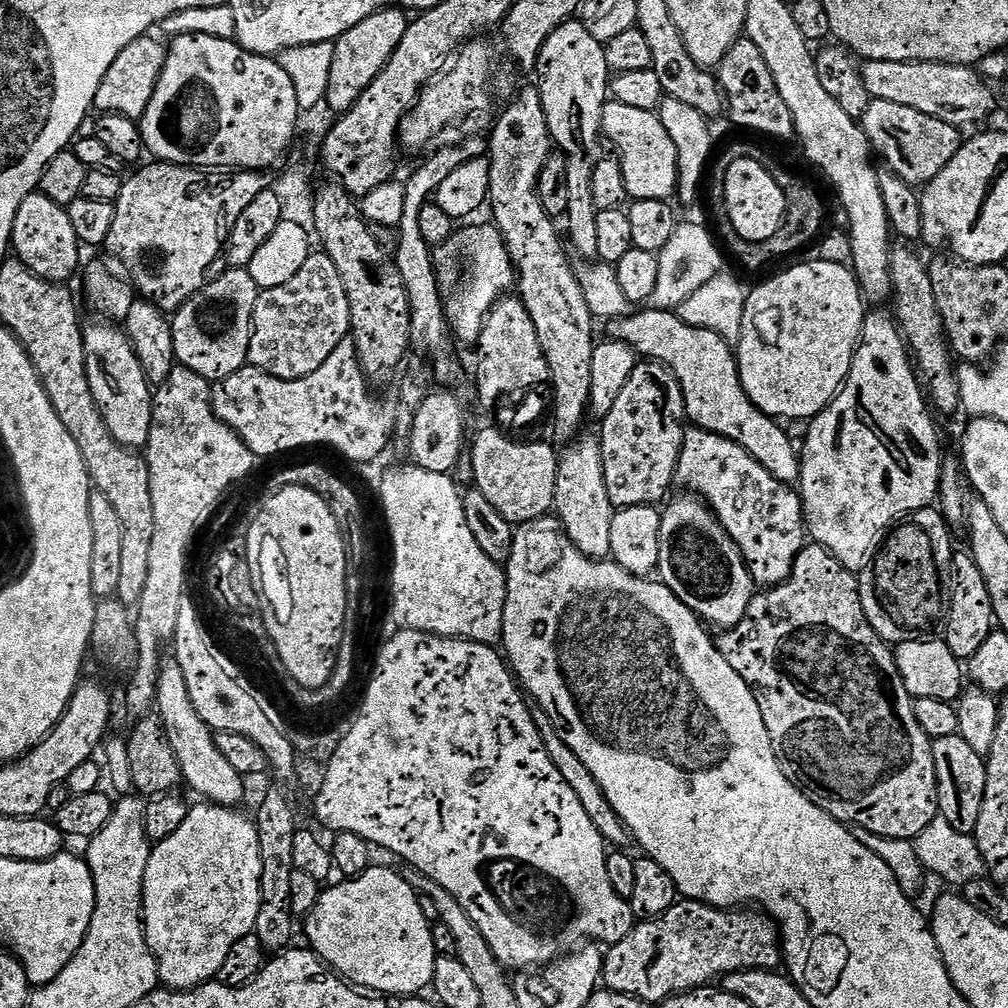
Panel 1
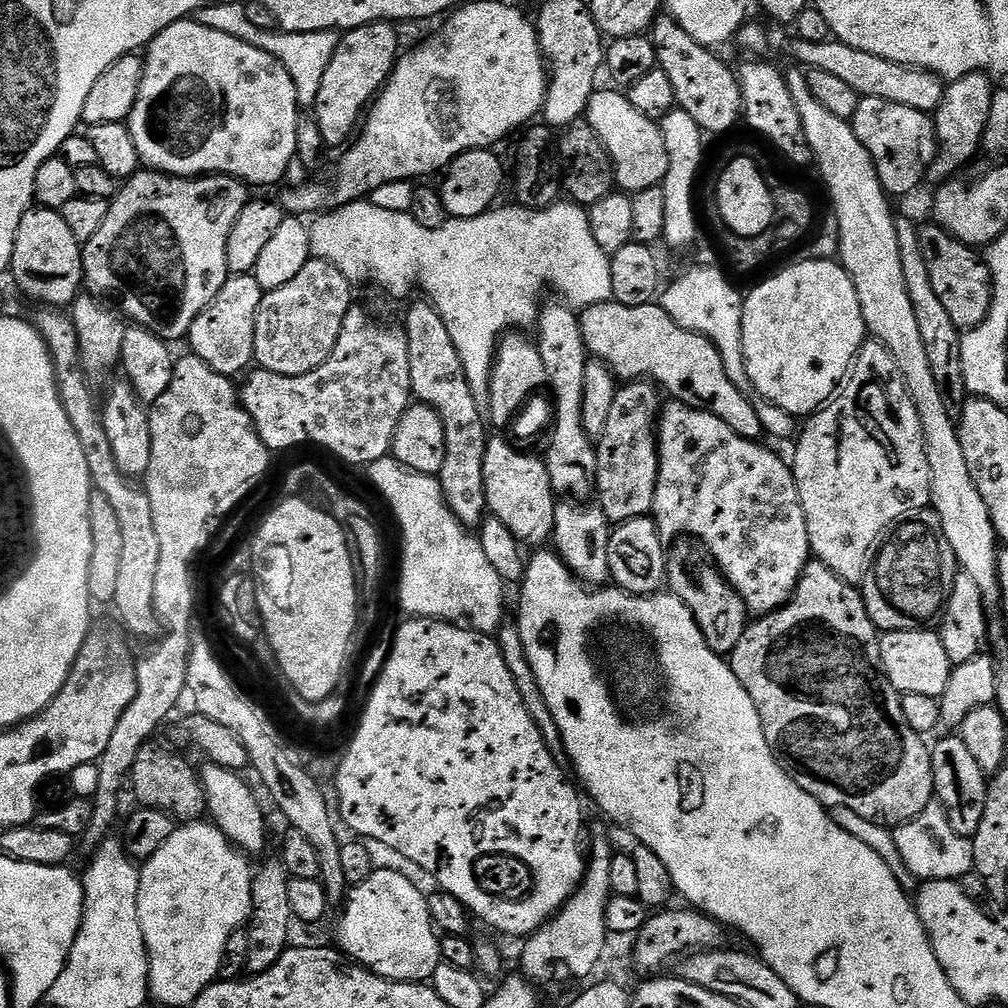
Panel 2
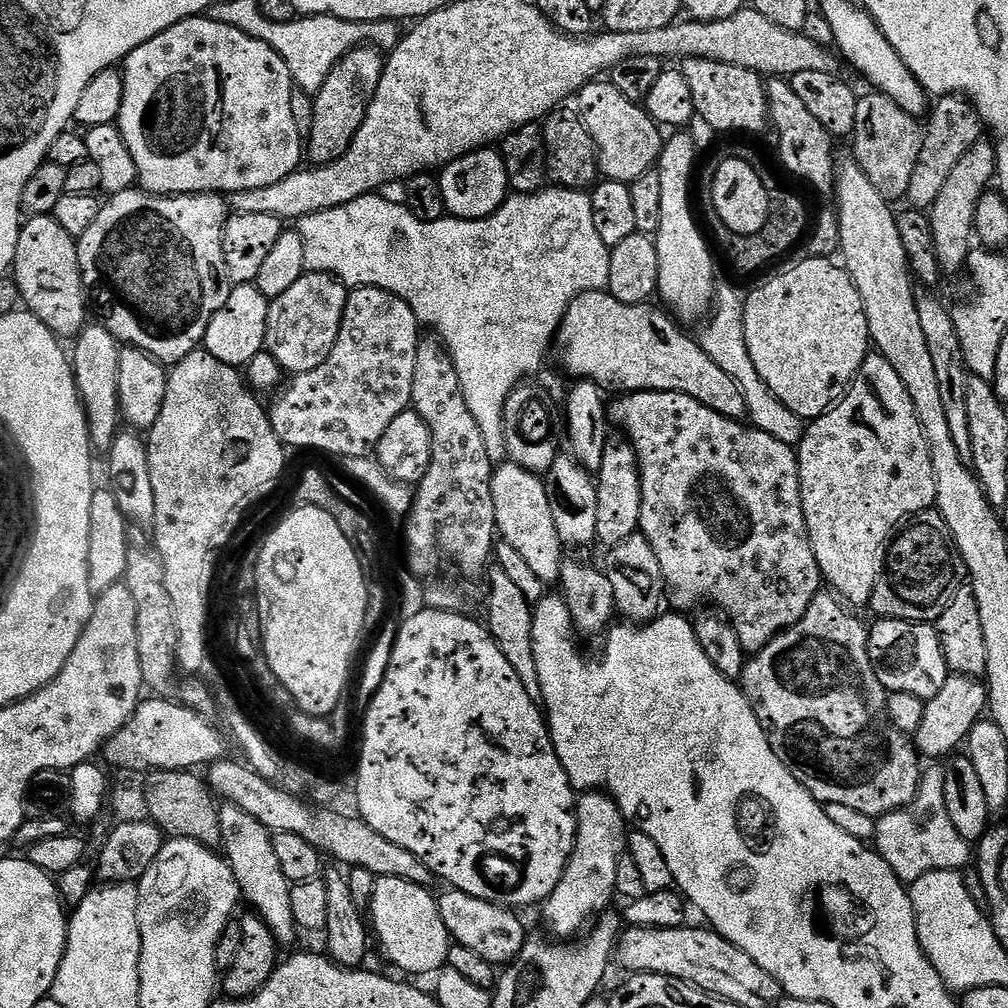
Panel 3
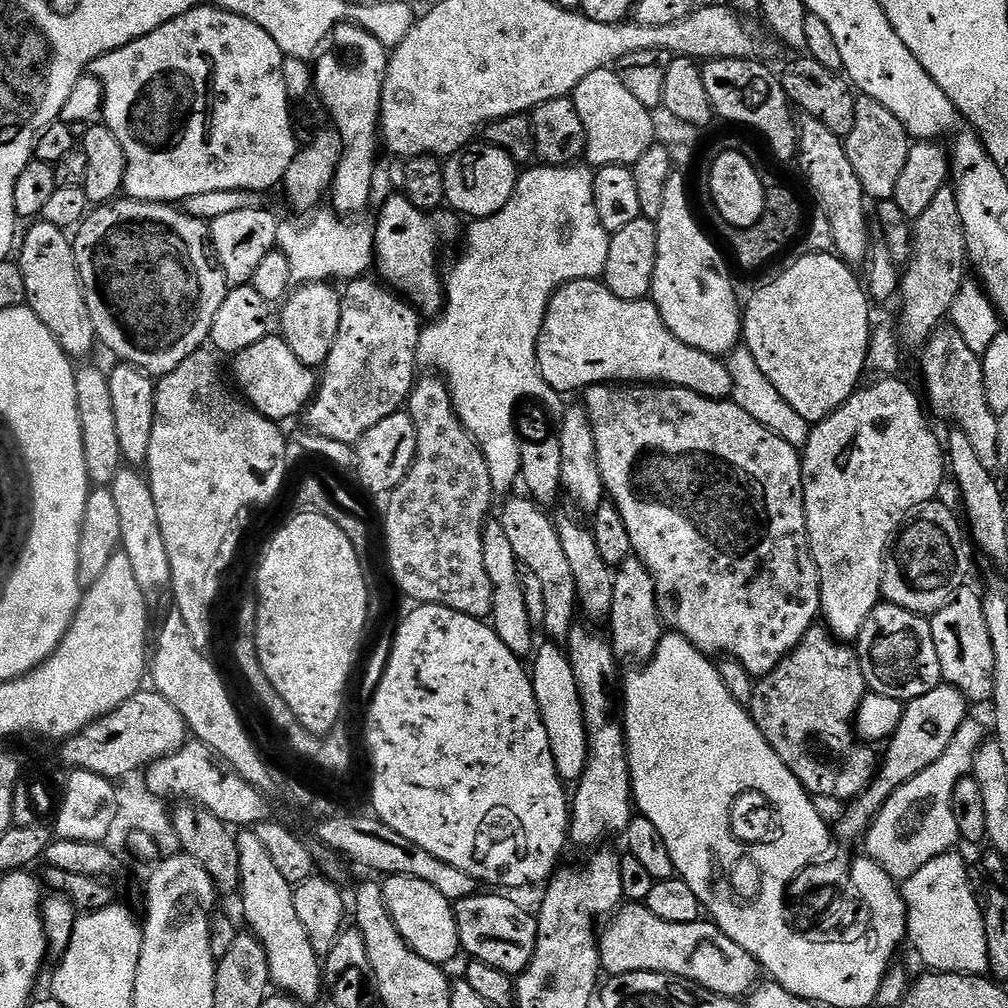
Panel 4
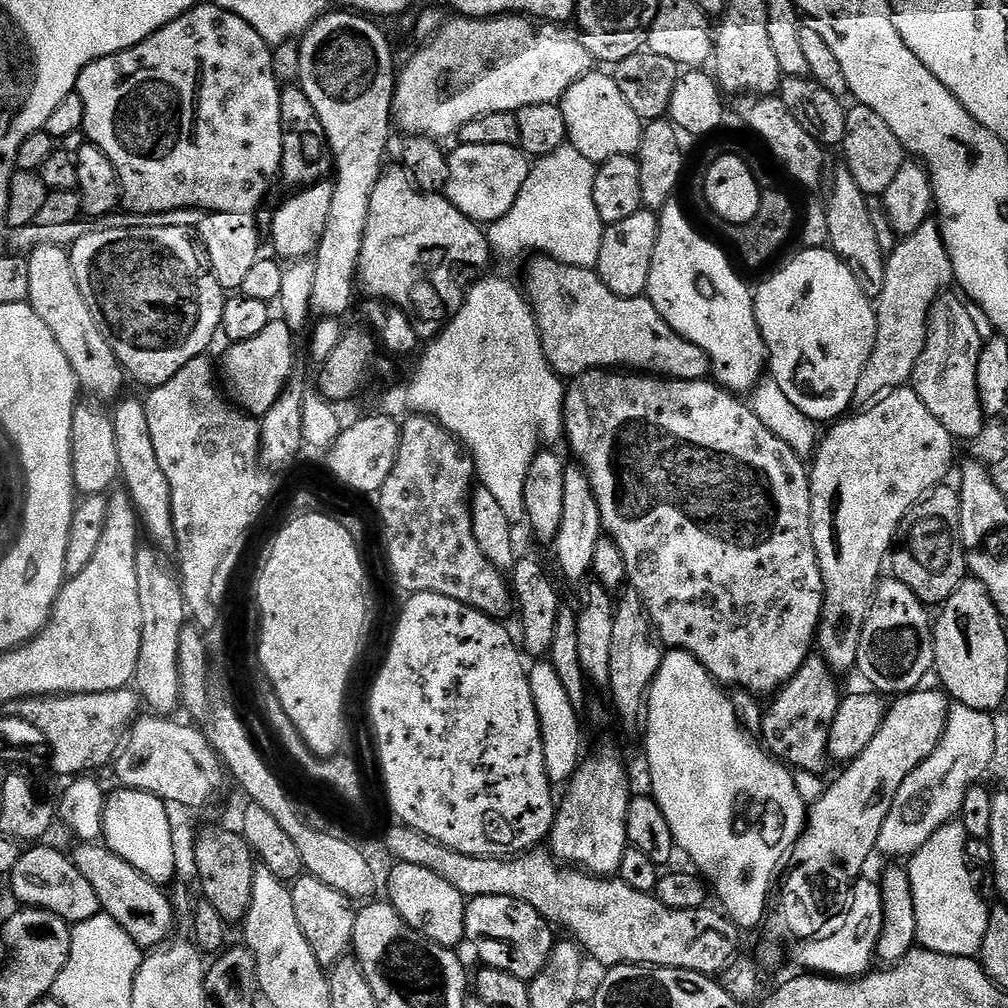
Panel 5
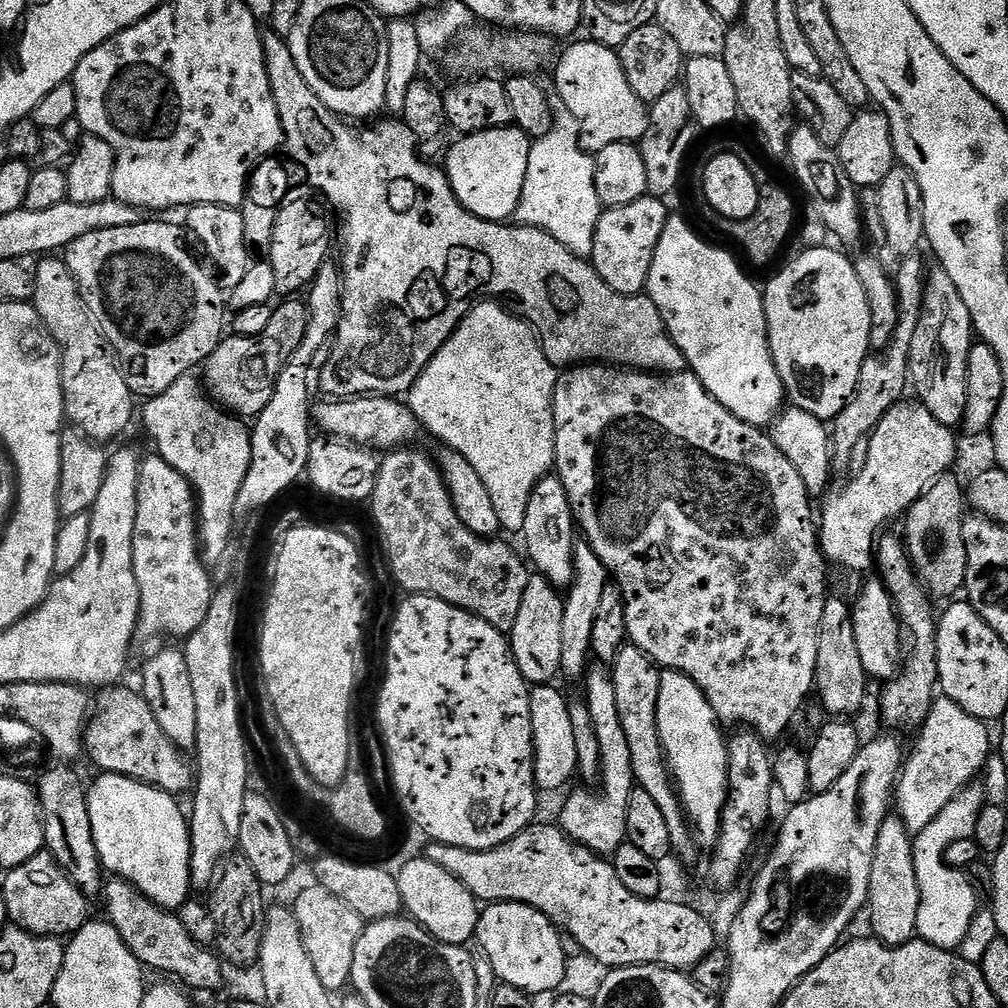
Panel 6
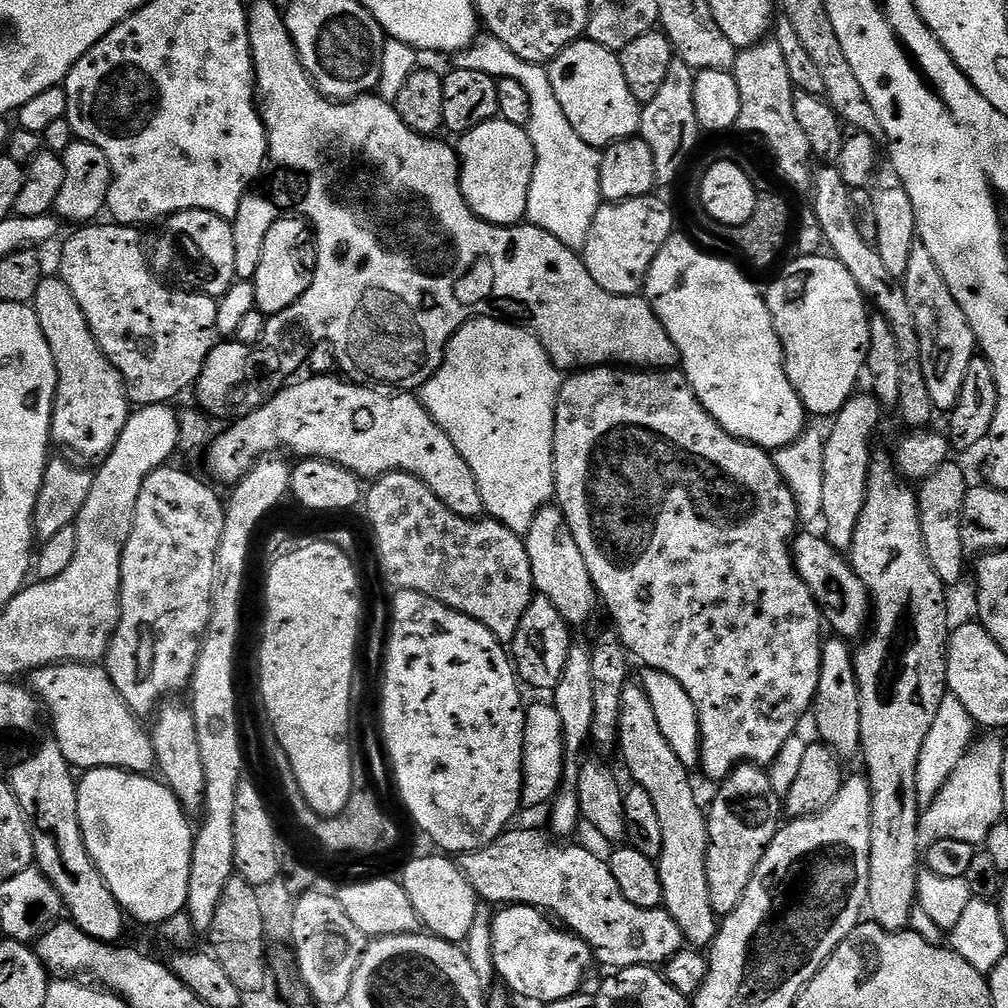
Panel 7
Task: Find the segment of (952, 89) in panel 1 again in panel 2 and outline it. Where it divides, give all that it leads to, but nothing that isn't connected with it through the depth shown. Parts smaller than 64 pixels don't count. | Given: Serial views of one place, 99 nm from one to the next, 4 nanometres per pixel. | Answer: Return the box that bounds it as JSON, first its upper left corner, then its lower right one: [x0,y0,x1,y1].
[796,38,945,113]

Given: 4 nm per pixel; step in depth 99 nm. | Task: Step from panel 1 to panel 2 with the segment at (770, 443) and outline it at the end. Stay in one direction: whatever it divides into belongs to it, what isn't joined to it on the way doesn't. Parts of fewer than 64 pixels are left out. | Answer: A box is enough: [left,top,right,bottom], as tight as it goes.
[579,302,765,441]

